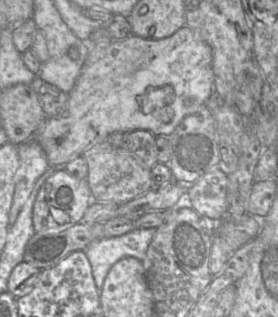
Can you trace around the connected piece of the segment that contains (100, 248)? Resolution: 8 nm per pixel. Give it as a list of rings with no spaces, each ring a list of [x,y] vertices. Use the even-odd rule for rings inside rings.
[[[134,229],[124,235],[97,239],[87,246],[84,251],[91,265],[99,295],[109,270],[118,260],[128,256],[141,262],[144,260],[156,229]]]

